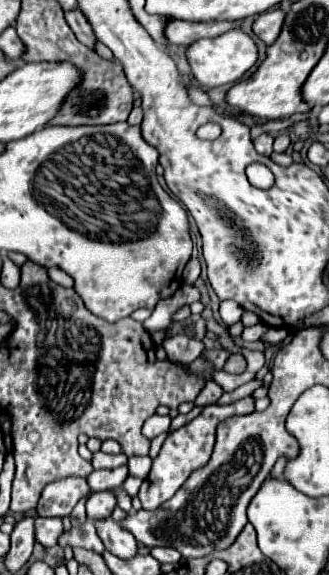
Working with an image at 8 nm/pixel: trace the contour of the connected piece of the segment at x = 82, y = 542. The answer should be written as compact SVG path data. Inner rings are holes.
M91 520L79 524L79 526L71 526L71 530L65 530L61 536L59 536L59 546L61 548L87 548L87 550L93 550L93 552L103 552L103 542L101 538L97 536L95 532L95 524Z

